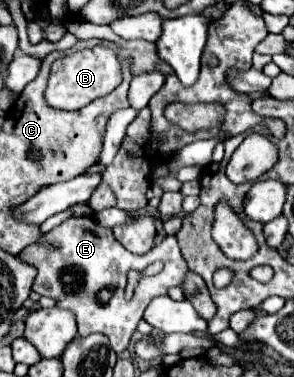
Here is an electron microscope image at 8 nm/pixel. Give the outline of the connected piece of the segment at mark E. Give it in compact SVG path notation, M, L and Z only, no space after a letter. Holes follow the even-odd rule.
M86 216L70 218L54 228L50 244L54 244L54 248L32 244L18 254L22 262L38 270L32 290L40 296L54 298L60 308L68 308L70 312L74 312L80 336L90 336L94 332L106 334L110 348L117 354L128 348L130 336L134 334L148 302L156 296L166 296L168 288L180 286L184 274L188 272L188 266L180 254L174 236L166 236L152 250L138 256L128 252L120 242L116 242L110 228L104 228L96 220ZM156 260L164 262L164 270L156 276L140 276L134 288L134 298L126 302L124 290L128 284L128 272L142 272L148 264Z

